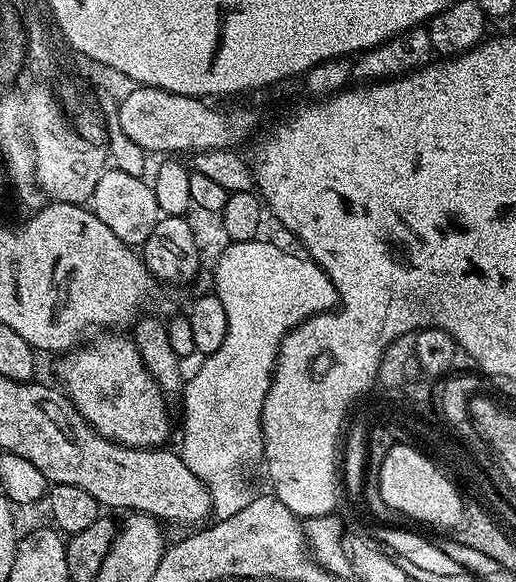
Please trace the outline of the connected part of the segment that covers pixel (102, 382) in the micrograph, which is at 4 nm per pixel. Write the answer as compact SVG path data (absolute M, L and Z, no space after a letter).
M99 333L87 342L66 356L67 364L63 367L67 395L87 422L86 426L121 447L155 449L166 444L163 442L171 423L167 420L167 403L163 400L165 392L143 363L134 342L123 333Z

